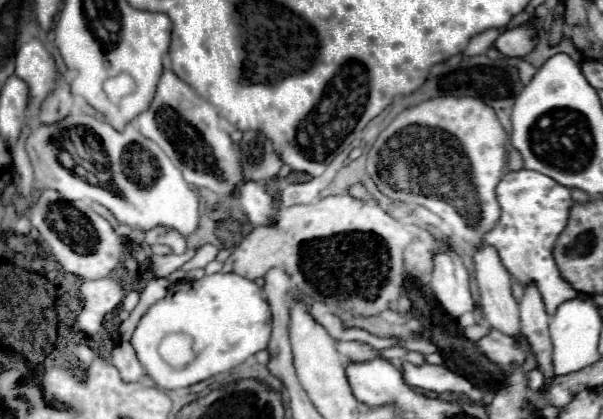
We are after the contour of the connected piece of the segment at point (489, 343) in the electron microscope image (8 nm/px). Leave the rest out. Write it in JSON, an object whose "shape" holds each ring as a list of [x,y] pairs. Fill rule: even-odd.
{"shape":[[[490,328],[490,332],[476,342],[476,346],[490,362],[498,366],[510,366],[512,362],[522,366],[526,358],[524,348],[520,348],[514,338],[498,332],[496,328]]]}

